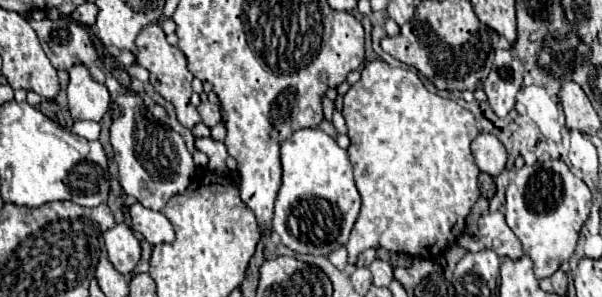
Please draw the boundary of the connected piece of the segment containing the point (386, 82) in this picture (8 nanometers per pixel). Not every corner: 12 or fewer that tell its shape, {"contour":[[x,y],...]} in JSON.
{"contour":[[374,60],[344,94],[348,264],[424,260],[480,198],[472,112]]}

